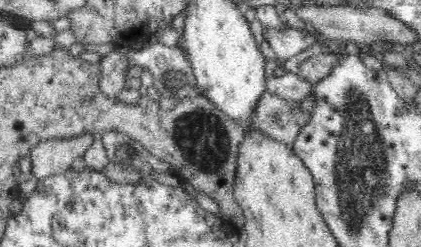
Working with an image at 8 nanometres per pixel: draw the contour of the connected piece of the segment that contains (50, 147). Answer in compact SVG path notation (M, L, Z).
M80 134L68 138L46 138L37 143L28 157L31 158L31 172L42 180L71 168L74 159L81 157L94 142L95 135Z

